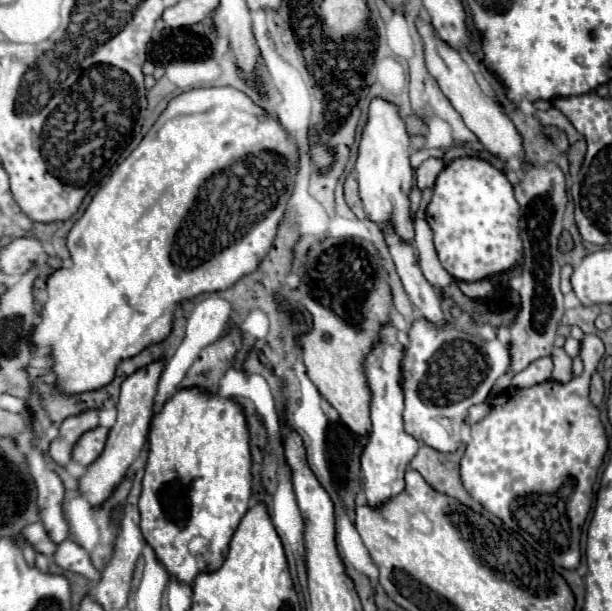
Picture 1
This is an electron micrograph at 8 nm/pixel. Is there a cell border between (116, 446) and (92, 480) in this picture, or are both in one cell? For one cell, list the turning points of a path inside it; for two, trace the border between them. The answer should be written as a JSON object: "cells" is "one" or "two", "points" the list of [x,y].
{"cells":"one","points":[[107,464]]}

